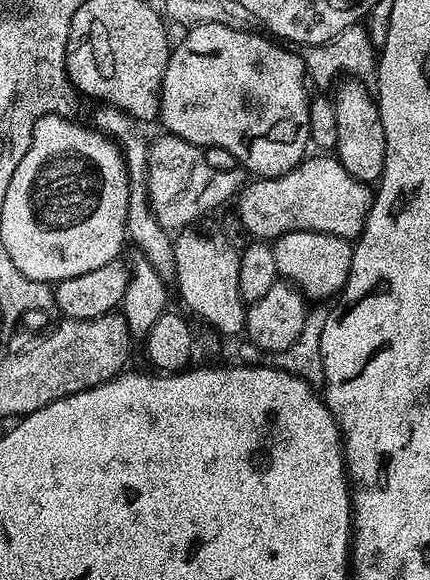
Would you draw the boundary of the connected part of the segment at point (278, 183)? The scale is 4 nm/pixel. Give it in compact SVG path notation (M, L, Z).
M314 155L308 156L306 159L299 162L297 167L293 167L289 172L283 173L279 177L261 177L251 182L238 194L237 202L239 201L239 210L237 210L237 216L243 224L244 230L255 239L274 239L285 235L286 233L292 233L293 231L313 231L314 233L324 233L325 235L337 235L341 239L345 239L349 242L354 242L359 236L363 234L363 228L367 222L367 216L371 210L371 198L373 196L373 189L366 181L358 181L353 175L349 175L349 171L345 171L345 167L339 162L338 156L335 155Z

